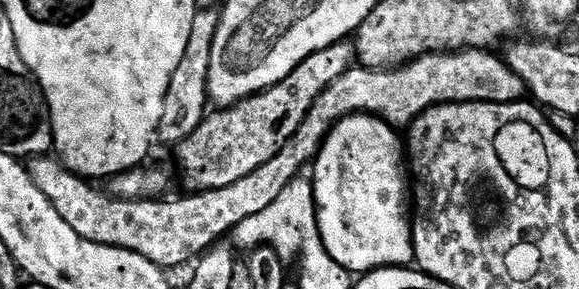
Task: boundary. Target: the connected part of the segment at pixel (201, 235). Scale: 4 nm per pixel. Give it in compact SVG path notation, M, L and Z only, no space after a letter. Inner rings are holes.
M460 49L449 53L426 53L424 57L417 57L408 61L405 65L397 65L394 69L364 69L352 67L337 79L330 87L320 95L313 103L309 115L297 127L297 131L269 163L257 167L245 179L237 179L237 183L229 183L229 187L210 189L204 193L191 193L187 197L179 197L176 201L163 199L157 201L116 201L106 192L94 189L90 180L84 179L67 169L56 158L44 155L32 158L27 165L27 173L33 179L37 189L52 203L61 219L81 235L81 239L112 245L118 249L128 249L137 255L145 255L153 264L158 265L164 271L172 271L178 265L186 261L194 262L200 255L208 252L216 243L222 242L223 237L230 234L238 225L245 223L249 215L257 215L289 187L293 178L304 172L303 168L314 162L319 154L319 148L323 146L323 140L327 133L339 122L340 117L348 117L354 113L369 113L372 117L380 117L386 125L392 127L409 127L425 111L429 111L435 105L448 105L449 103L473 103L474 101L488 101L489 103L513 103L522 101L525 97L523 80L517 71L507 66L502 56L494 57L494 52L485 49Z

